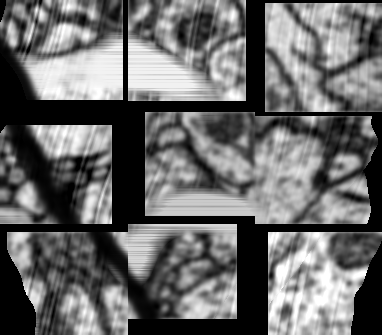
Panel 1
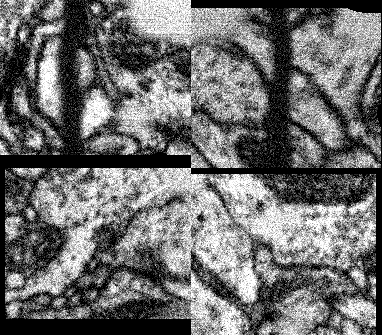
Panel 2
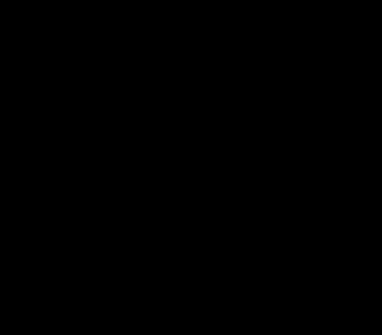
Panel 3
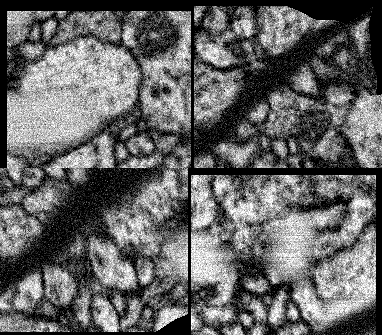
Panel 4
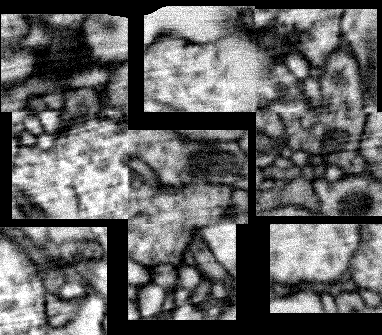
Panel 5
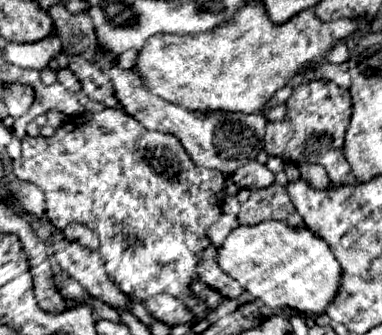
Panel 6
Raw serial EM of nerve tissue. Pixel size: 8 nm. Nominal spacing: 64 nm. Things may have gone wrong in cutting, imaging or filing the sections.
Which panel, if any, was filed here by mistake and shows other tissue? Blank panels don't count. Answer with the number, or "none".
none

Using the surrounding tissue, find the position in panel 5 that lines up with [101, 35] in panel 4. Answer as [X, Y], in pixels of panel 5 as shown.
[301, 204]

